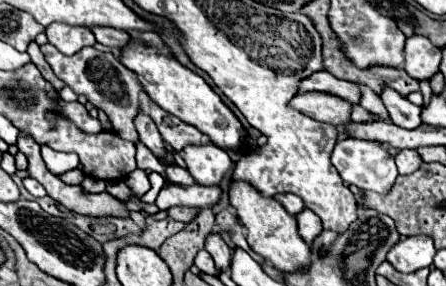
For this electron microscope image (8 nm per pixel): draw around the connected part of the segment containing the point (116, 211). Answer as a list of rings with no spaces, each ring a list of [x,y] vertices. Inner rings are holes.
[[[25,135],[19,137],[17,147],[29,159],[29,169],[27,169],[29,175],[45,187],[47,195],[55,203],[85,217],[129,217],[129,209],[109,193],[89,195],[79,185],[77,187],[65,185],[59,177],[51,175],[41,159],[40,146],[31,143],[31,139],[27,139]]]

